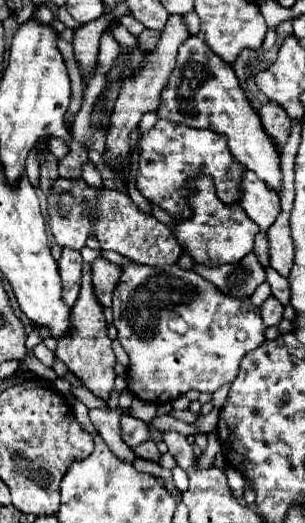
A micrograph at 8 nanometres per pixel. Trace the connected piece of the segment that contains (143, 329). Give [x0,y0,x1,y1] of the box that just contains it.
[113,264,265,404]

